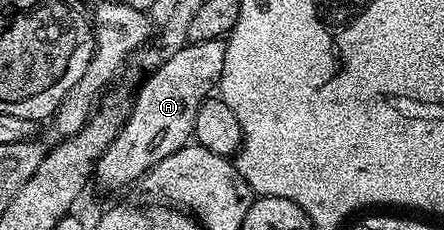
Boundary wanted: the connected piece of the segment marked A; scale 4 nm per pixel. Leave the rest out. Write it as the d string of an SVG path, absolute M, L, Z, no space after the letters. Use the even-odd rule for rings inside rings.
M222 39L188 43L163 60L164 63L144 82L137 96L135 95L126 122L99 158L94 173L96 184L98 182L105 190L117 190L133 182L138 183L161 160L190 143L194 135L197 110L218 87L221 72L224 70L225 48L226 43Z

